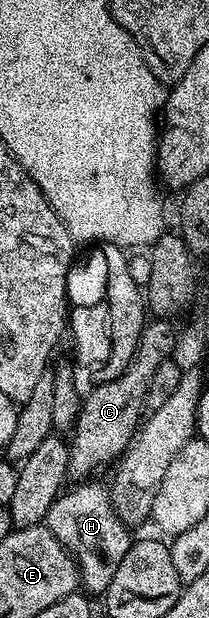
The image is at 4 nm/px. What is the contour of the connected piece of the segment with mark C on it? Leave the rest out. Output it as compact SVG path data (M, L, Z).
M164 318L149 319L144 325L138 350L130 366L126 366L118 378L97 383L97 388L89 396L83 397L80 414L71 433L72 440L68 444L68 476L74 478L73 481L87 481L91 477L88 475L99 464L119 461L128 449L145 415L144 399L150 378L154 378L154 370L158 370L158 366L162 366L162 362L169 359L176 348L176 332L168 324L171 323Z

